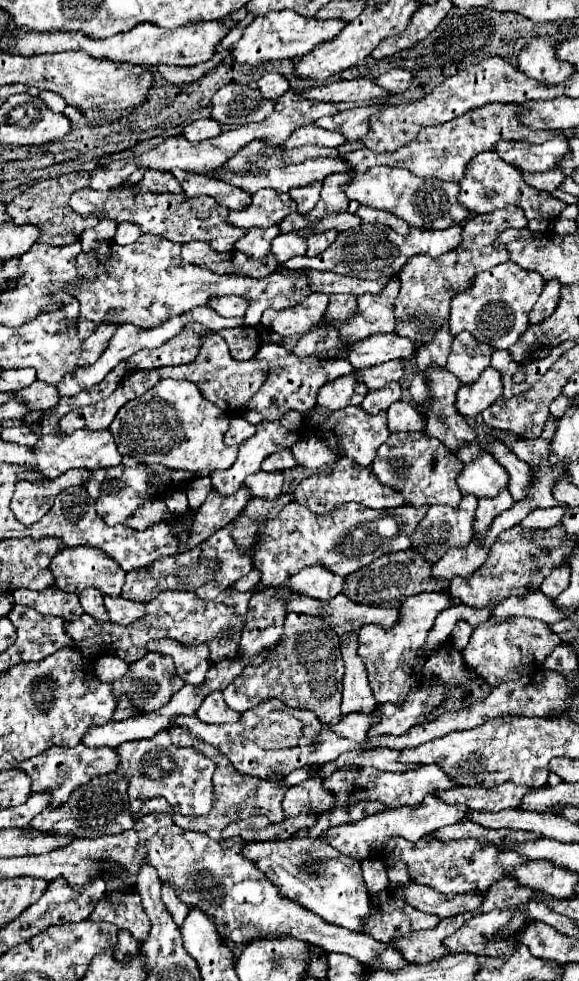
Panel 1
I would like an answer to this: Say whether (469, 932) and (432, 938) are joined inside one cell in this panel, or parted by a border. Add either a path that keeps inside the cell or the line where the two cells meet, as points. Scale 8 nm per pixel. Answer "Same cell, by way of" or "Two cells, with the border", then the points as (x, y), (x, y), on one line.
Two cells, with the border (448, 953), (447, 947), (443, 944), (446, 937), (458, 931), (476, 913)

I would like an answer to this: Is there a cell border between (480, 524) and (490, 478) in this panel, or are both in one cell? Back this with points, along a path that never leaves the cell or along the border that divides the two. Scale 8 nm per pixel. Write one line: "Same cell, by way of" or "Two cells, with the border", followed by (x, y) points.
Two cells, with the border (477, 498), (495, 497), (499, 492), (501, 492), (502, 489), (507, 488)

